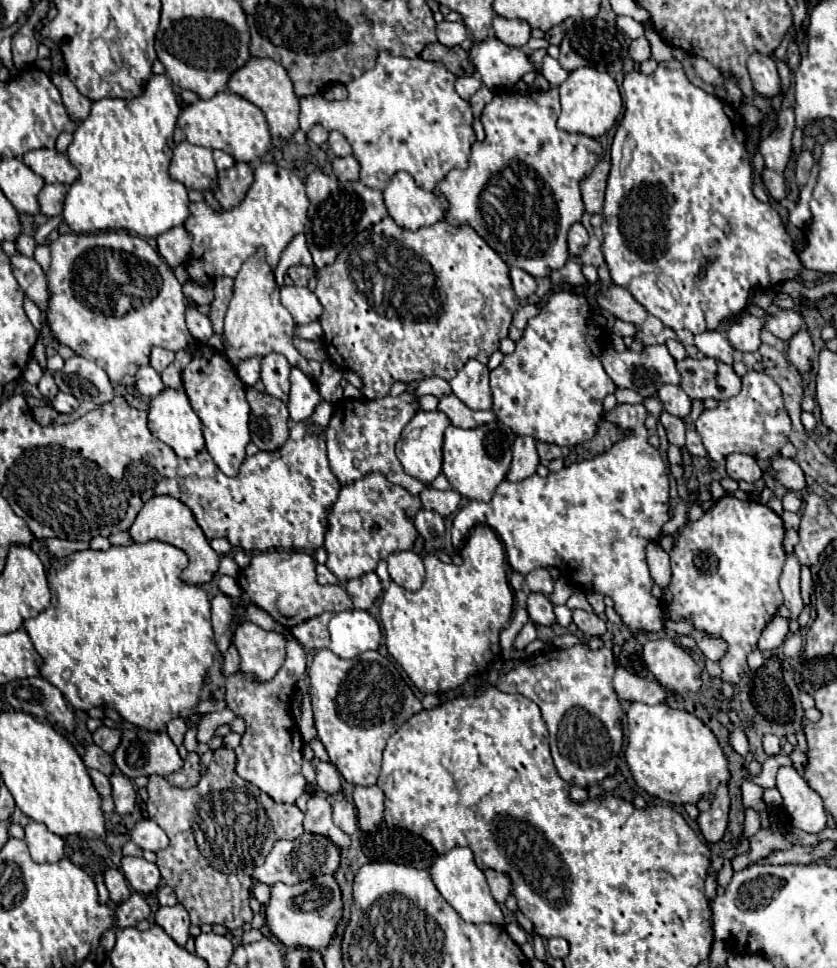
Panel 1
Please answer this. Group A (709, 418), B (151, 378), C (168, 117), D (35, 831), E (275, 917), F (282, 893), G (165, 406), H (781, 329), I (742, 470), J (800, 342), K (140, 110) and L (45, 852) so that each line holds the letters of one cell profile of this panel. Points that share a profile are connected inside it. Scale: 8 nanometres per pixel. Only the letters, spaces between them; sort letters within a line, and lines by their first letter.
A
B
C K
D L
E F
G
H
I
J

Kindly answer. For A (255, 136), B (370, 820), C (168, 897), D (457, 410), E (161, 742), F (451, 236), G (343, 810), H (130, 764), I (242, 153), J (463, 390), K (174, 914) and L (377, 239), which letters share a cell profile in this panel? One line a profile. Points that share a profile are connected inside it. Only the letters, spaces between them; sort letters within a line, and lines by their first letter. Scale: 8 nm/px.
A I
B
C
D
E H
F L
G
J
K

